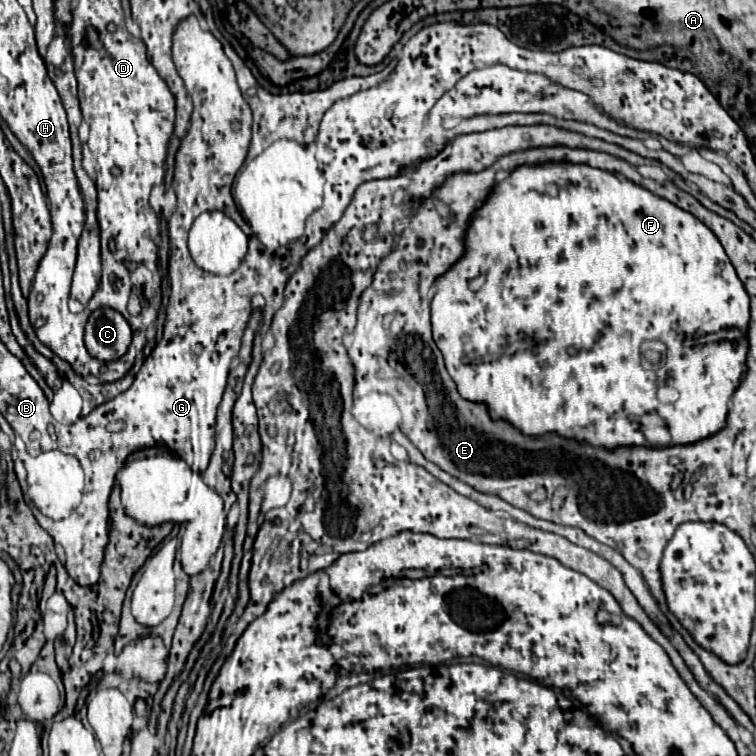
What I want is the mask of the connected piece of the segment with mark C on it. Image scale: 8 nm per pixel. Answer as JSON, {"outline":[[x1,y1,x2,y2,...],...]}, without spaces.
{"outline":[[101,307,89,315,85,327,85,347,91,357,99,361,115,361,125,355,129,345,131,327,119,311]]}

